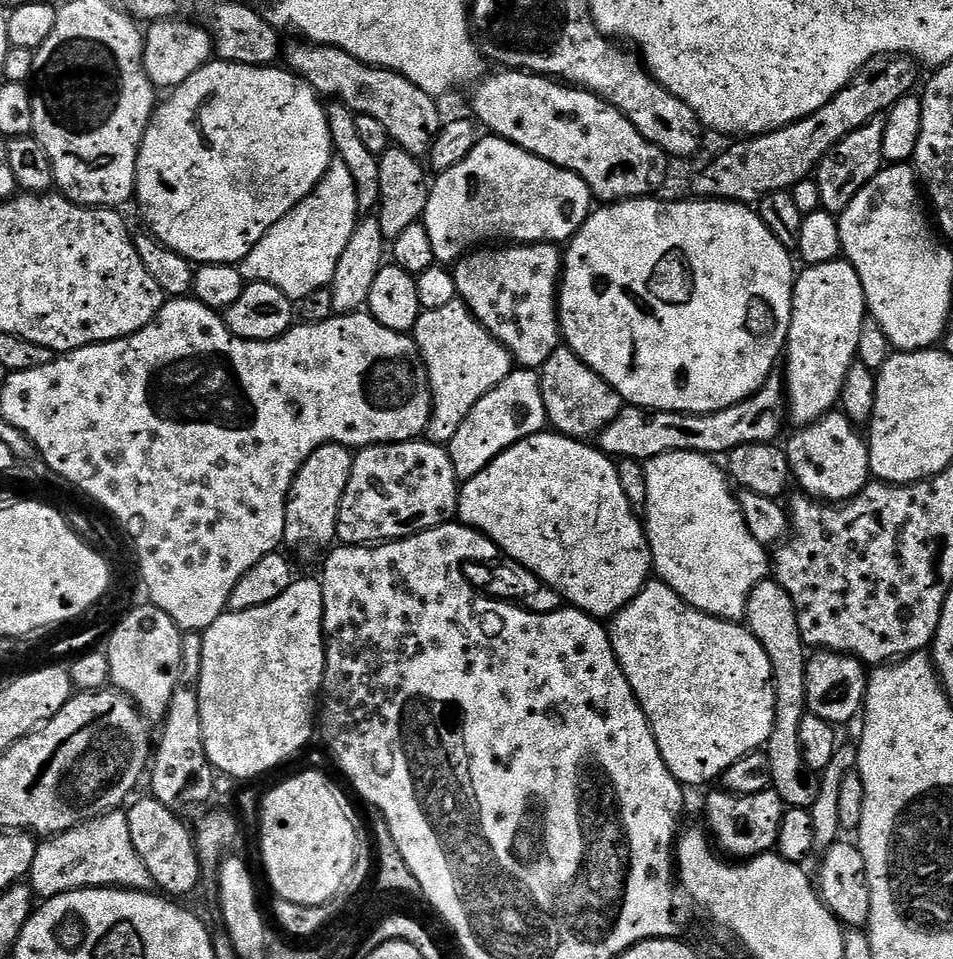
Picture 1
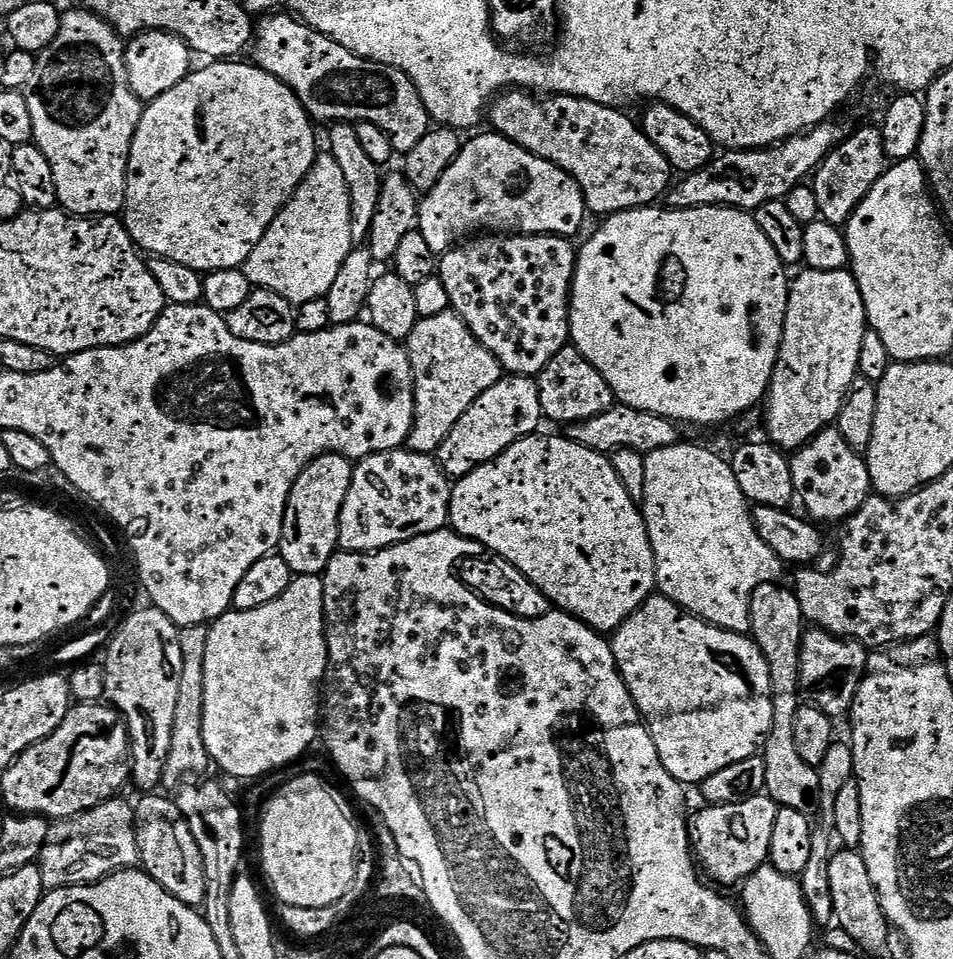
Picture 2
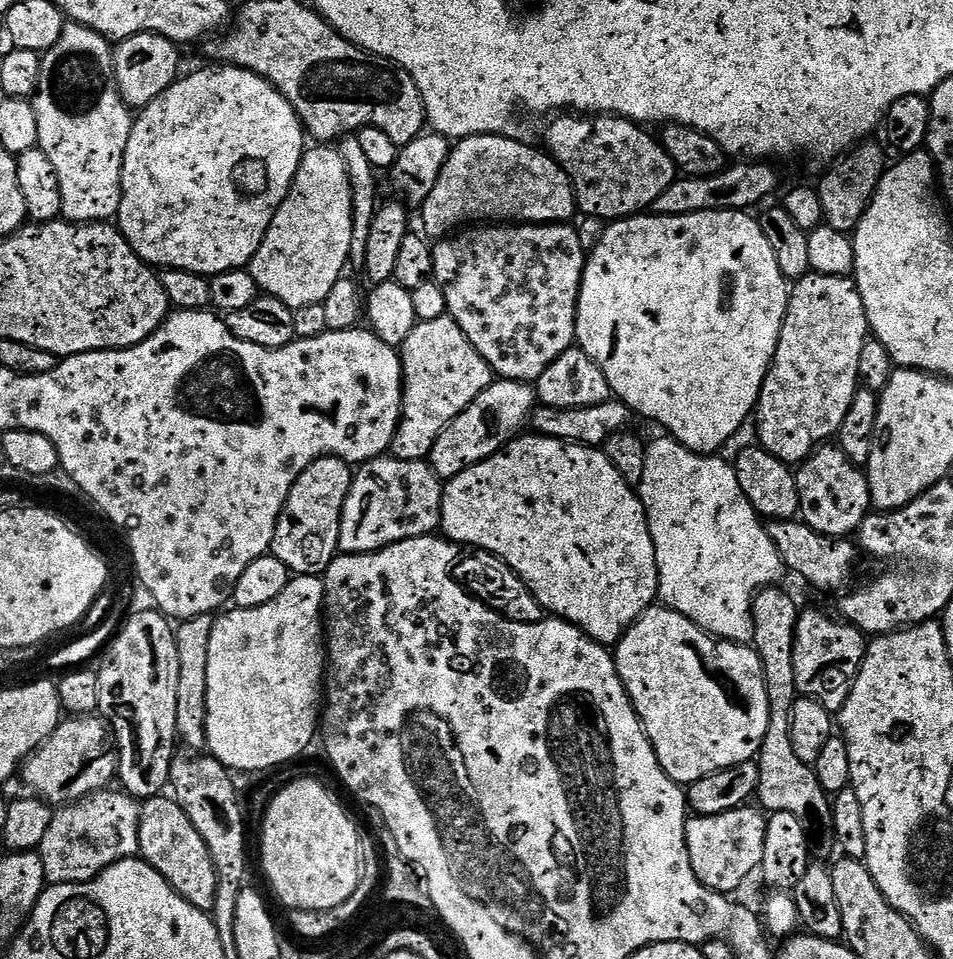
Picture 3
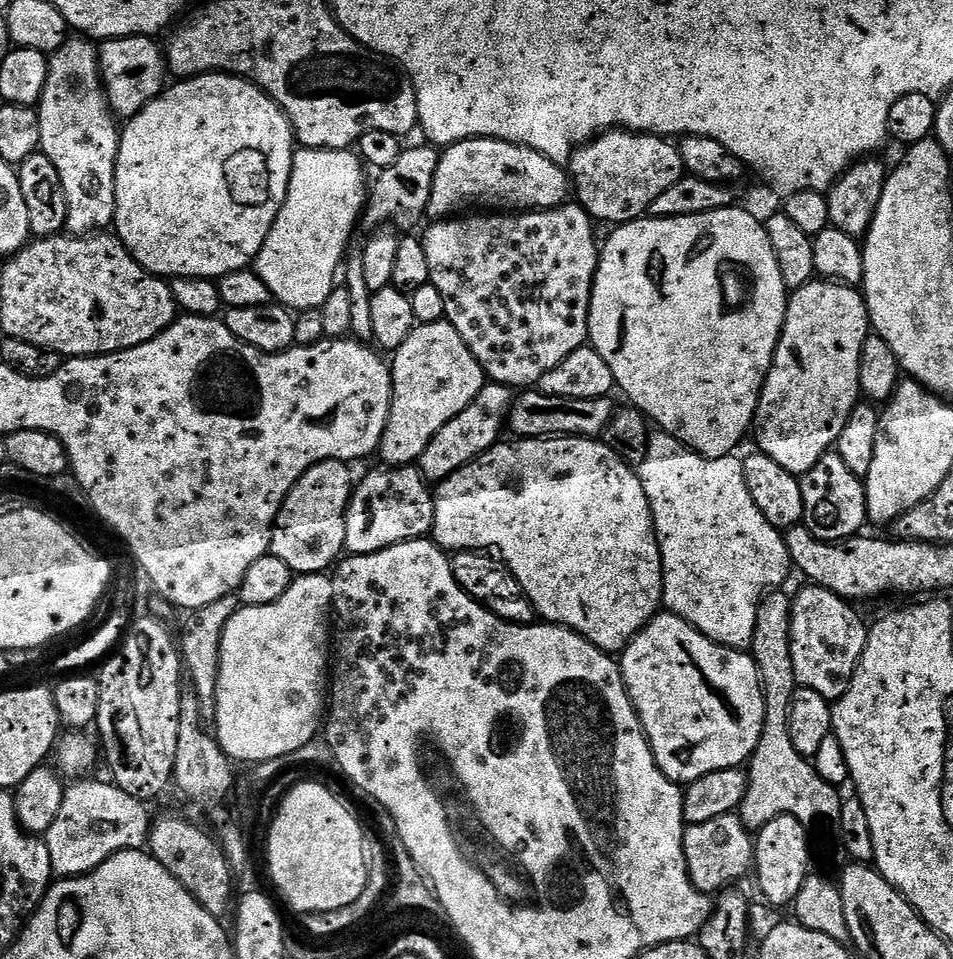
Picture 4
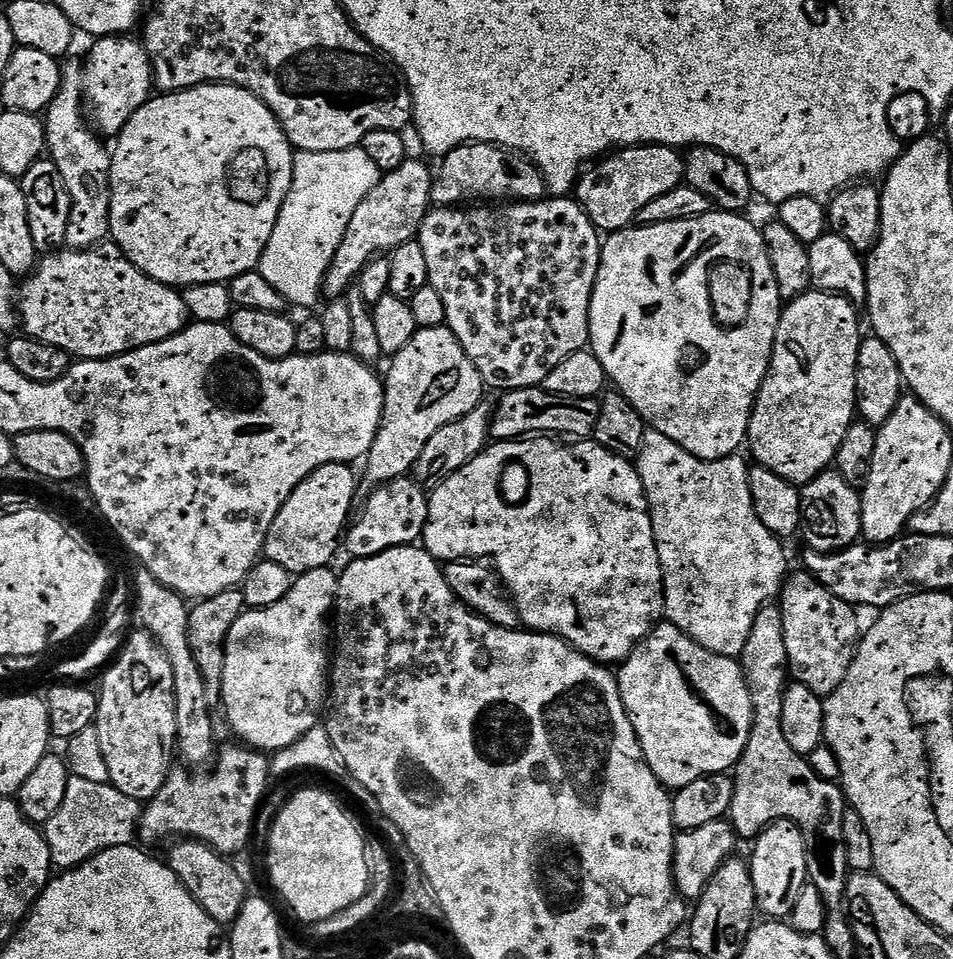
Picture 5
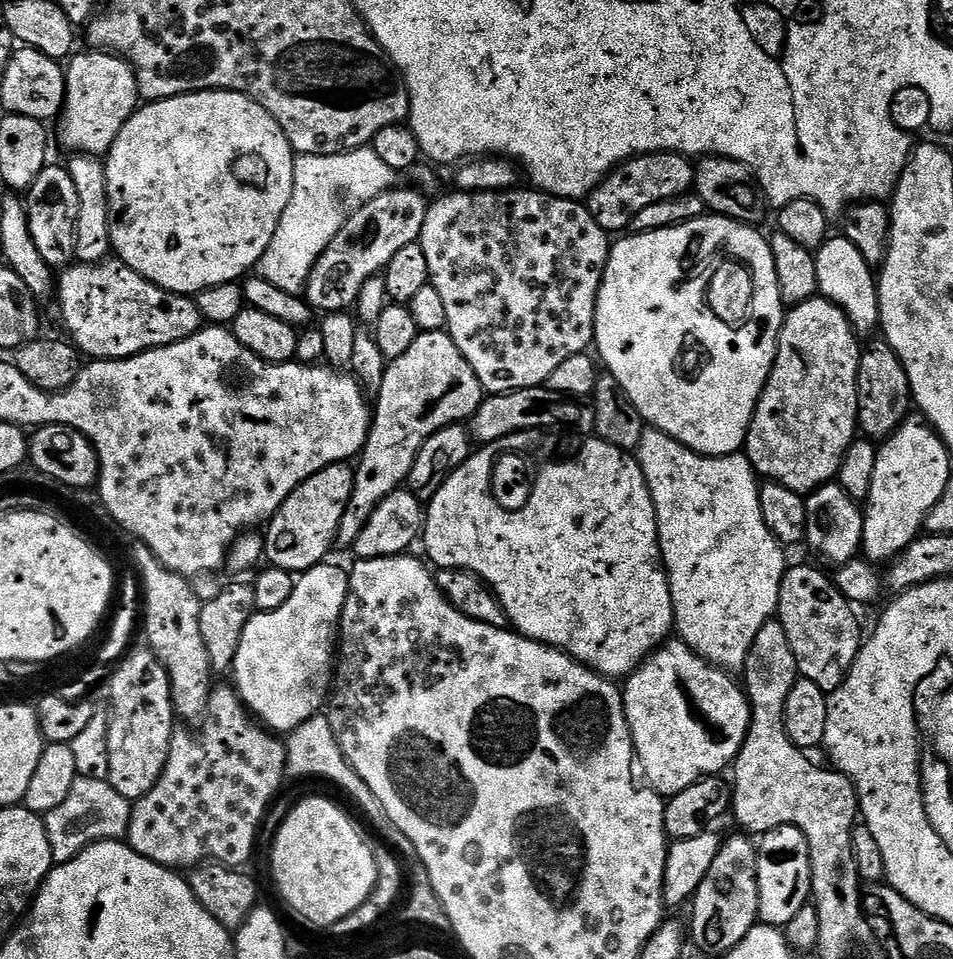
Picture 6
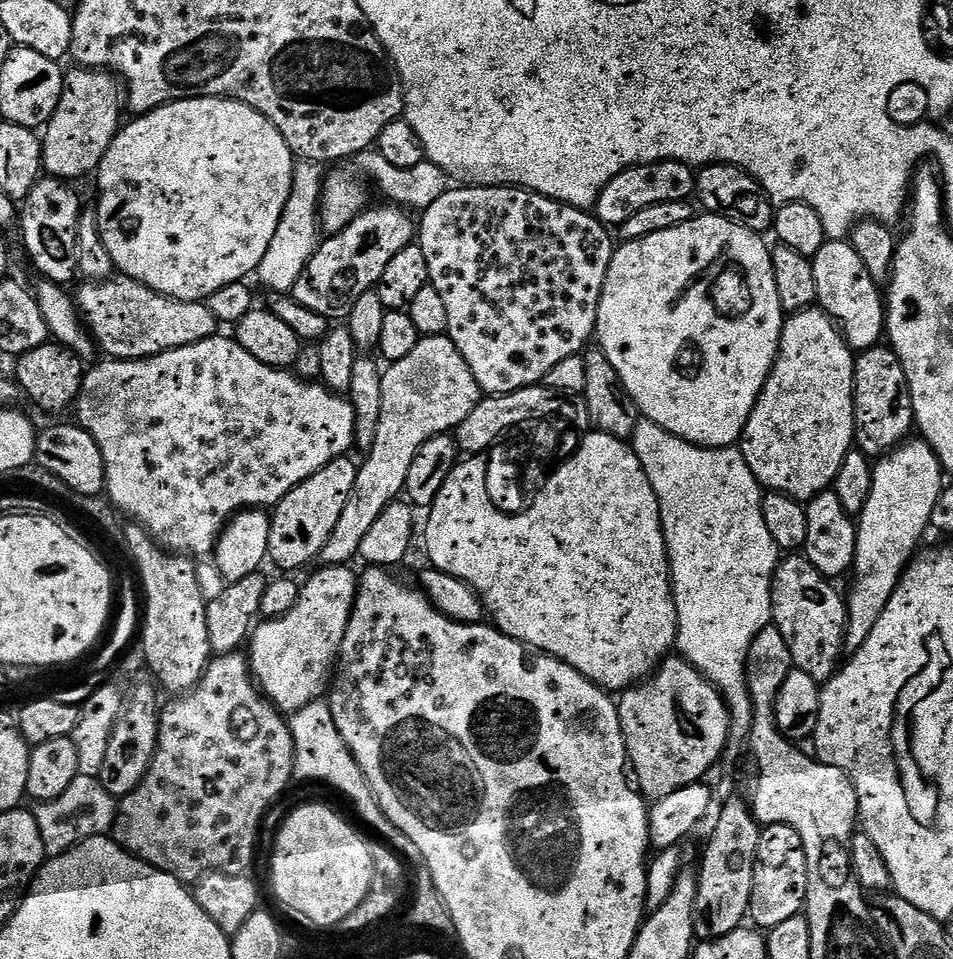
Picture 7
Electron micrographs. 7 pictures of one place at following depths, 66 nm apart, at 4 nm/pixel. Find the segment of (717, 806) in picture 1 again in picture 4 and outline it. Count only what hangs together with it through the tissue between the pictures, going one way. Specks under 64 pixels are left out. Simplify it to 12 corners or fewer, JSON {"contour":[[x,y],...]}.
{"contour":[[739,815],[684,830],[690,882],[719,894],[749,875],[754,836]]}

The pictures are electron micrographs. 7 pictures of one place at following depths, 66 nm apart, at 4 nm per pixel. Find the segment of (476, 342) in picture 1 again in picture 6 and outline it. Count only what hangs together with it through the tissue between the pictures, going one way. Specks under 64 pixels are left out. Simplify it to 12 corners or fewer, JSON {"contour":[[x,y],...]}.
{"contour":[[447,331],[387,361],[336,544],[484,387]]}

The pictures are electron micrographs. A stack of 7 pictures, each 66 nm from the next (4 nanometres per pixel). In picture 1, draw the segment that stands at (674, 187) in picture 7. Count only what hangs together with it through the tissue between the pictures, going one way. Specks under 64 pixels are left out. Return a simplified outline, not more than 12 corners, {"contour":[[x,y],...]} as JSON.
{"contour":[[519,70],[485,75],[493,136],[590,186],[651,197],[670,158],[601,96]]}

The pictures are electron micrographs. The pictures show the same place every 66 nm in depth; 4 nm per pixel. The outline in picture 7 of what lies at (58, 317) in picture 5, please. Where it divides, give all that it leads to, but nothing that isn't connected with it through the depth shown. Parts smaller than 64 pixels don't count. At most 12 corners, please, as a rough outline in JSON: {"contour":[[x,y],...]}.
{"contour":[[129,276],[74,299],[101,353],[144,360],[217,335],[207,303]]}

